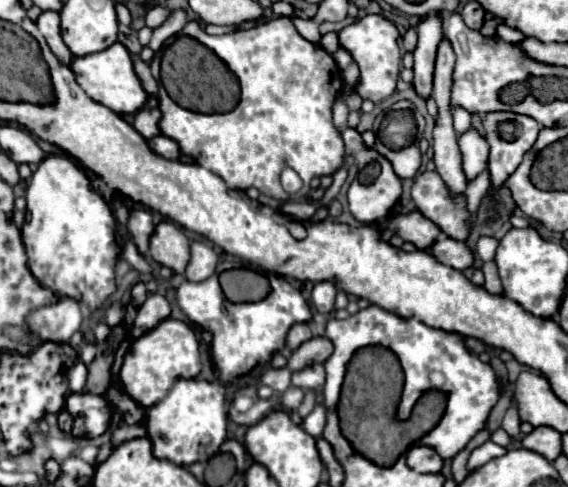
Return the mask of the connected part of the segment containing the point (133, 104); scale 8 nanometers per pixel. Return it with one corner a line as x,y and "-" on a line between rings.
120,42
112,44
110,48
106,48
102,52
94,52
94,54
82,56
82,58
74,58
72,64
70,64
70,68
74,70
76,80
82,86
82,90
92,100
108,106
116,114
134,114
148,100
148,94
142,88
138,76
134,76
134,64
132,64
130,52

